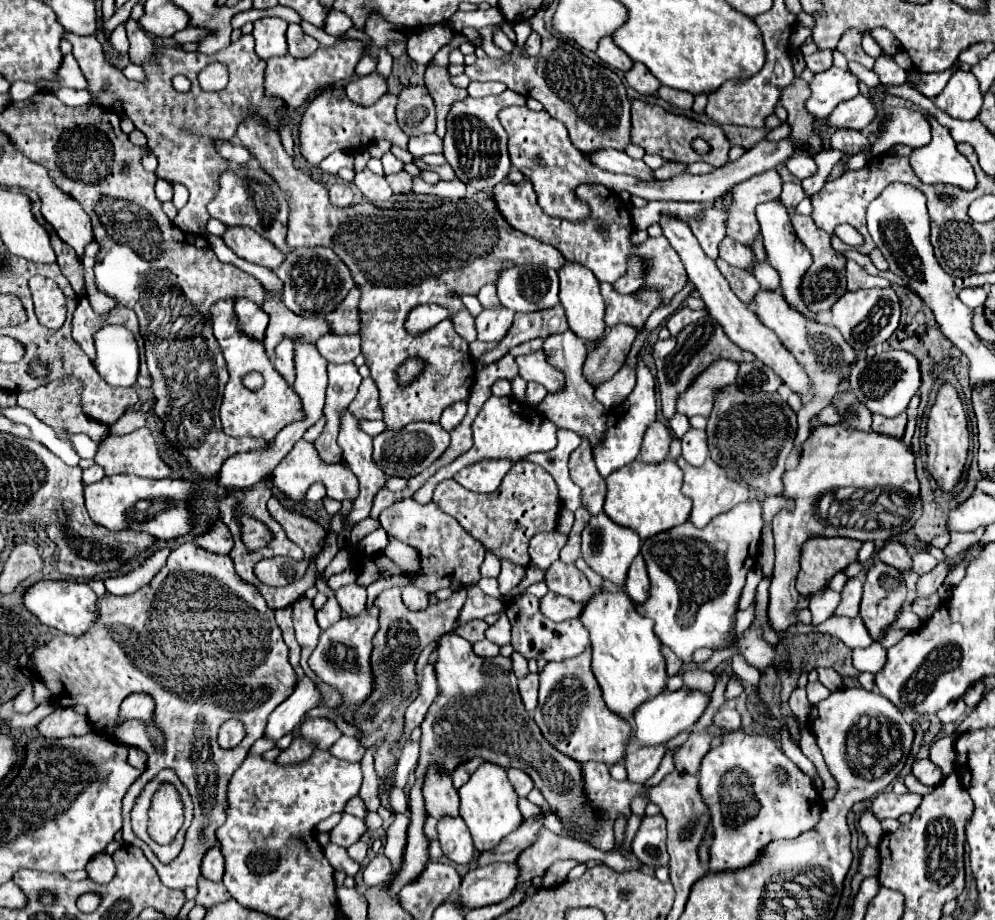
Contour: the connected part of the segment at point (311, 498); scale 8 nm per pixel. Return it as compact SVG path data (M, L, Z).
M315 483L306 492L305 501L319 503L326 496L326 489L323 484Z

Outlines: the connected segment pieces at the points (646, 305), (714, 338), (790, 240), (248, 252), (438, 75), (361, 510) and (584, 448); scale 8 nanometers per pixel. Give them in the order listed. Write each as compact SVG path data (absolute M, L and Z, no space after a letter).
M600 284L600 294L608 308L608 314L604 318L606 324L610 328L616 324L630 324L638 334L644 330L644 324L652 310L660 304L658 294L652 290L644 290L644 294L634 300L634 296L620 296L614 292L612 284Z
M710 316L702 318L696 322L696 326L686 326L678 336L676 336L676 348L664 358L656 360L656 378L660 382L660 402L662 402L662 414L670 420L676 414L676 402L682 392L686 392L692 382L716 360L734 360L738 364L742 362L752 362L754 356L748 350L742 350L740 346L732 344L728 336L722 332L720 324L712 320Z
M780 200L764 202L764 204L758 204L756 216L758 216L758 224L760 224L760 230L762 230L762 236L764 236L764 248L766 248L768 262L770 262L770 264L778 270L778 274L780 274L780 288L782 288L782 292L784 292L788 304L790 304L792 308L800 310L802 314L814 318L814 316L808 312L806 304L800 300L800 294L798 294L800 278L802 278L802 274L808 270L808 266L812 264L812 256L810 256L810 252L804 248L804 244L796 238L786 208L780 204Z
M228 228L226 234L222 236L222 240L236 256L240 256L252 264L276 270L284 262L284 254L278 252L260 234L252 232L252 228Z
M428 66L424 74L424 86L428 88L434 104L436 104L436 116L438 116L438 128L436 134L442 138L446 132L446 114L452 102L464 100L468 94L464 88L456 88L450 84L450 74L446 68L438 66Z
M344 412L344 416L342 416L338 446L342 448L342 458L346 460L348 468L356 474L356 478L358 478L358 482L360 482L360 496L352 502L352 508L345 520L340 511L331 517L331 529L337 534L343 530L345 522L355 525L369 517L372 505L365 504L373 504L374 494L376 494L380 488L384 488L384 486L386 486L386 480L388 480L388 476L384 474L384 470L372 460L372 438L358 428L358 420L356 420L350 412Z
M582 438L582 444L570 454L568 468L570 468L572 482L582 488L582 506L588 508L592 516L600 514L606 496L606 482L594 466L588 440Z

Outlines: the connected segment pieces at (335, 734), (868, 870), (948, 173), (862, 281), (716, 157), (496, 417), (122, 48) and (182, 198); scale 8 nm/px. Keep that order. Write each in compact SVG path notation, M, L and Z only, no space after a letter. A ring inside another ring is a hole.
M310 718L300 724L300 736L314 742L320 750L330 750L332 744L342 736L342 732L330 718Z
M866 846L866 850L862 852L862 858L860 858L860 868L858 868L858 874L854 876L854 892L858 890L860 882L866 878L866 876L876 876L880 870L880 856L878 856L878 850L872 848L872 846Z
M926 116L932 128L932 140L924 148L914 148L910 166L916 176L926 184L950 182L960 188L974 188L976 176L970 162L956 150L950 130L944 128L934 116Z
M846 260L846 280L848 280L848 290L858 290L858 288L886 288L890 282L880 276L870 276L864 268L860 268L854 260Z
M632 100L632 144L642 146L648 154L658 154L658 156L662 156L666 160L672 160L672 162L692 164L692 162L704 160L704 162L712 164L714 168L720 168L720 166L724 166L728 162L728 150L730 150L730 142L726 140L720 126L702 124L702 122L696 122L692 118L672 114L672 112L664 110L662 106L658 106L654 102L644 102L644 100ZM696 136L710 142L710 146L712 146L710 154L698 156L692 150L690 140L696 138Z
M490 396L484 404L482 410L478 412L476 420L472 422L472 436L474 436L474 444L468 452L464 452L464 456L458 456L452 464L440 468L434 476L430 476L426 480L426 484L414 494L414 498L420 504L426 504L432 500L434 488L438 482L452 478L456 472L460 472L466 466L472 466L484 458L490 460L520 460L532 452L548 452L557 445L556 431L558 427L552 424L550 420L540 416L540 414L530 408L522 407L517 400L508 397Z
M118 26L114 32L112 32L112 38L110 38L110 42L112 42L112 48L114 48L114 52L118 52L118 54L128 54L128 48L130 48L130 44L128 44L128 38L126 34L126 30L122 28L122 26Z
M174 184L174 200L172 202L174 202L174 206L178 210L186 206L186 202L188 202L188 190L182 184Z

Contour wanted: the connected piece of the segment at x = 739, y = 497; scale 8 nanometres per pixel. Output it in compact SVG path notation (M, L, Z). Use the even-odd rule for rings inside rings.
M684 458L678 460L678 466L682 468L684 472L684 486L682 486L682 492L692 500L692 512L690 512L690 522L698 528L704 528L714 516L722 514L722 512L728 512L730 508L734 508L736 504L740 504L742 500L749 498L748 486L738 484L738 482L732 482L726 478L726 472L714 464L712 460L706 460L704 466L700 468L694 468L690 466Z

